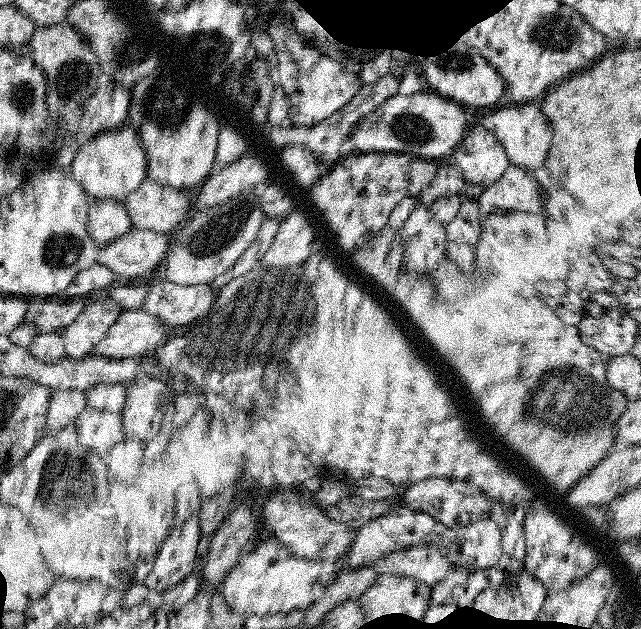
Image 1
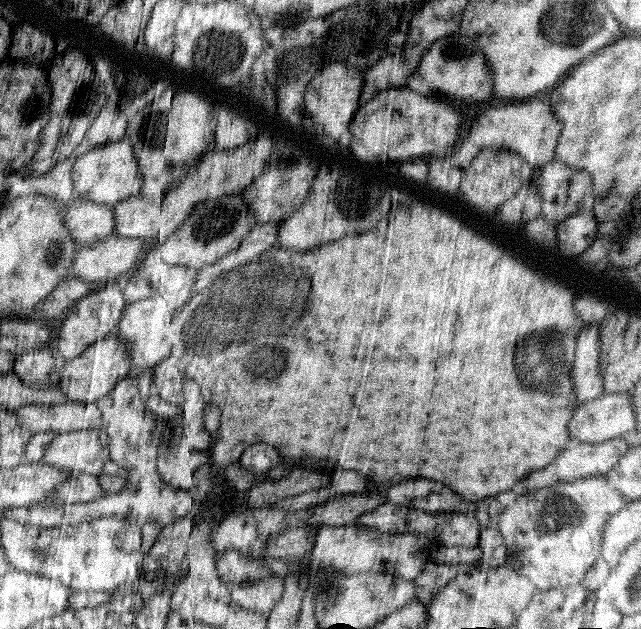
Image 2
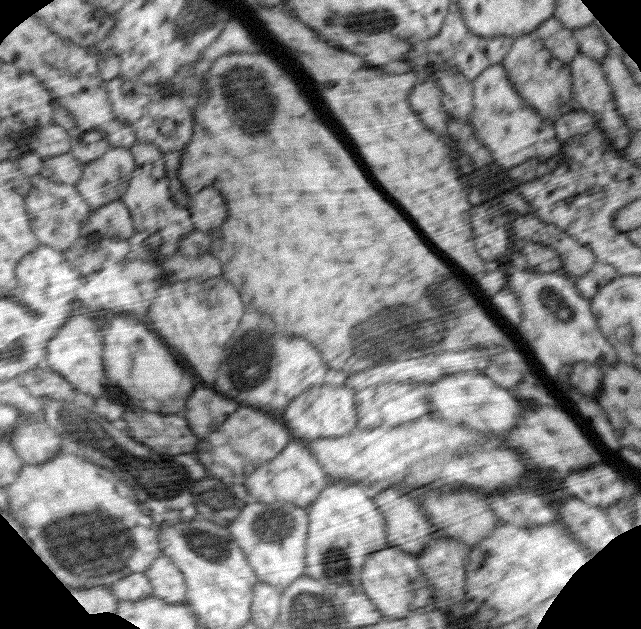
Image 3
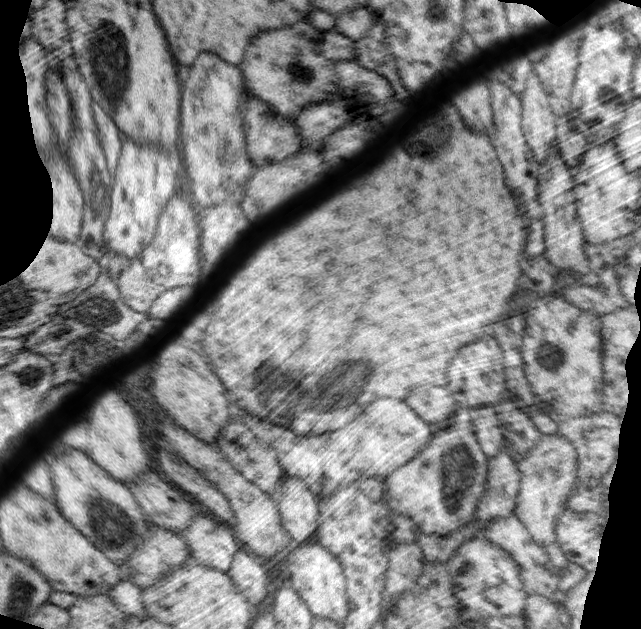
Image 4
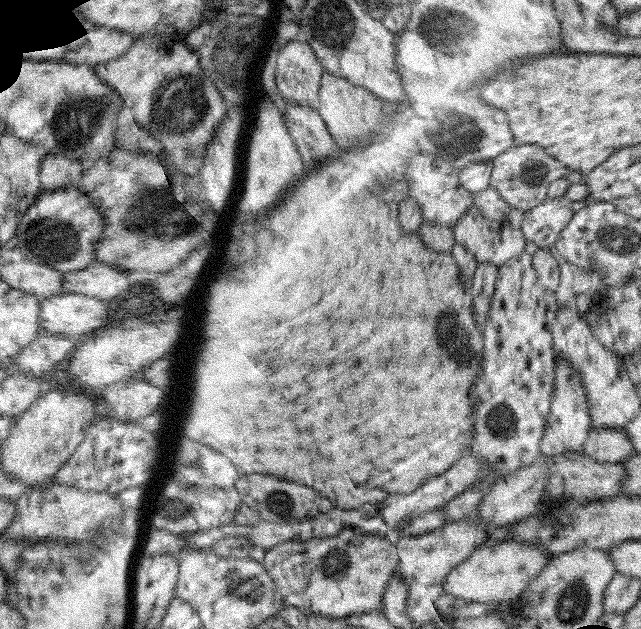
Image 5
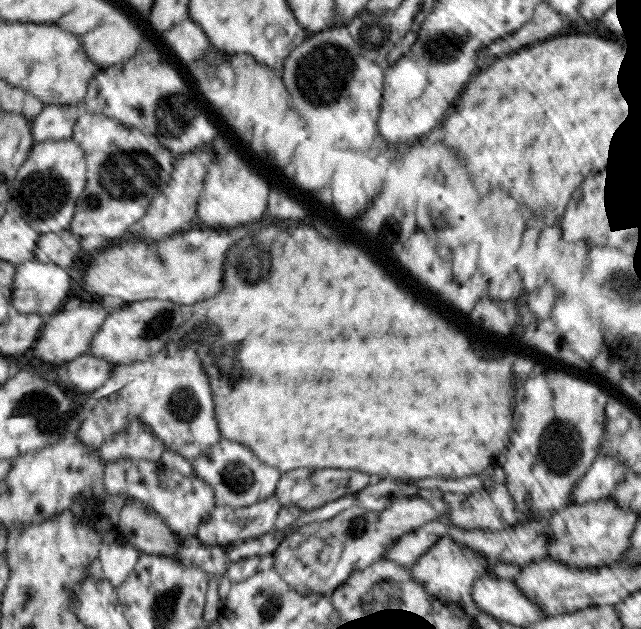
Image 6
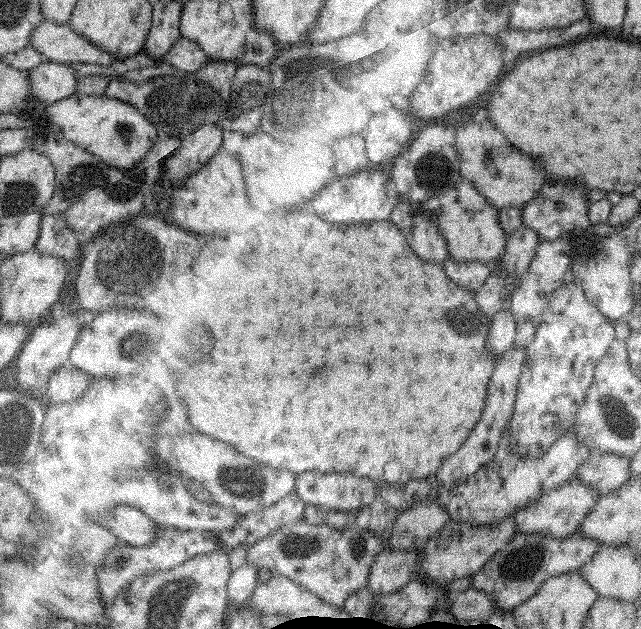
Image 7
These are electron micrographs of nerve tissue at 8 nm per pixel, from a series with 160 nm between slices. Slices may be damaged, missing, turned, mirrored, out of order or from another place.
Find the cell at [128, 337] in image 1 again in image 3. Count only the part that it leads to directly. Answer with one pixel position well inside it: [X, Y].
[563, 439]

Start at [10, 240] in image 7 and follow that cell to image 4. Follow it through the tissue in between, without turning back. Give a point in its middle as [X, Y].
[167, 551]

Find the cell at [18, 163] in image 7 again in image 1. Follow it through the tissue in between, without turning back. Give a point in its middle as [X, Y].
[116, 165]

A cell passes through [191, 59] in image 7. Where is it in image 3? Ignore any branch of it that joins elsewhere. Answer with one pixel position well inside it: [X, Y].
[165, 575]

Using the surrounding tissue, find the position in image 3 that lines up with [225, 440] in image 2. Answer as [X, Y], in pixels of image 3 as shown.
[488, 273]

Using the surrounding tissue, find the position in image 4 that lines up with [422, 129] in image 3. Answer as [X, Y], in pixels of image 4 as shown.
[514, 264]

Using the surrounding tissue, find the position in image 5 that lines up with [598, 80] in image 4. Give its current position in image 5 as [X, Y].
[619, 508]

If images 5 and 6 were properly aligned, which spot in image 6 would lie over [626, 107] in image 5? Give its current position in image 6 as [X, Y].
[607, 102]

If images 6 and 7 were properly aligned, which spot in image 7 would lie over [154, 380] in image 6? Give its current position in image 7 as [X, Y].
[121, 396]

